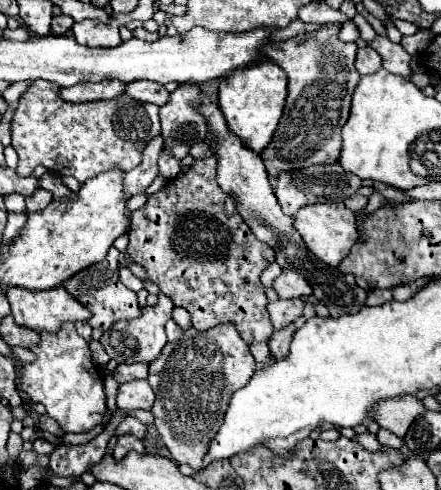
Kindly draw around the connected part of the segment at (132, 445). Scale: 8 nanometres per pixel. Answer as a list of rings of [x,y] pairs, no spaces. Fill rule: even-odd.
[[[125,434],[125,436],[119,436],[117,440],[117,446],[115,446],[115,452],[113,452],[113,458],[119,462],[127,456],[127,452],[145,452],[145,446],[143,446],[143,440],[131,436],[131,434]]]

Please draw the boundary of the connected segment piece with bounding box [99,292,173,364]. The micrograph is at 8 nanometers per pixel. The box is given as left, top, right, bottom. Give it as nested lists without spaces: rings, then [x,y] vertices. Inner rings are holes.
[[[163,292],[157,294],[157,304],[155,306],[145,306],[141,308],[141,316],[127,320],[127,322],[119,322],[113,324],[109,330],[103,332],[101,336],[101,344],[105,348],[105,352],[115,358],[117,362],[151,362],[155,360],[163,346],[167,344],[167,336],[165,336],[165,322],[171,318],[171,310],[173,310],[173,302],[169,300],[169,296],[165,296]]]

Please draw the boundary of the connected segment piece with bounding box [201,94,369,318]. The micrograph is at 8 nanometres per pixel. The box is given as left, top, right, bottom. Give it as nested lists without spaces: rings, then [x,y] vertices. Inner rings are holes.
[[[201,94],[201,114],[205,114],[209,130],[215,134],[215,154],[219,156],[219,168],[217,168],[217,182],[221,184],[221,188],[225,188],[225,192],[229,192],[235,202],[237,202],[237,210],[243,216],[243,220],[247,222],[247,226],[251,228],[251,232],[265,244],[269,244],[275,254],[277,254],[277,264],[281,268],[295,268],[299,274],[303,274],[303,278],[309,282],[309,286],[313,288],[313,294],[329,308],[329,314],[333,318],[341,316],[341,314],[355,314],[365,306],[367,300],[367,290],[355,284],[355,276],[353,274],[341,274],[337,268],[331,268],[327,264],[323,264],[321,260],[317,260],[317,256],[313,256],[309,252],[309,248],[305,246],[303,238],[299,236],[299,232],[293,228],[293,218],[285,216],[275,194],[273,188],[267,180],[267,172],[263,166],[263,160],[257,152],[251,152],[249,148],[245,148],[241,144],[241,140],[229,132],[225,118],[221,114],[221,110],[217,108],[217,104],[213,104],[211,100],[207,100]]]

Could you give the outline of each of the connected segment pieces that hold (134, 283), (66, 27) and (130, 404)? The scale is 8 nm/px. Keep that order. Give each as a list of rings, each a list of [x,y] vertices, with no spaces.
[[[119,264],[119,278],[121,278],[121,282],[123,282],[127,288],[131,288],[133,292],[139,292],[139,290],[143,288],[143,282],[141,282],[125,264]]]
[[[65,14],[53,16],[53,24],[51,24],[51,28],[53,28],[53,34],[57,34],[57,36],[69,34],[71,26],[73,26],[73,18],[71,18],[71,16],[65,16]]]
[[[147,380],[125,382],[121,384],[117,394],[117,408],[123,408],[123,410],[135,410],[135,408],[151,410],[153,402],[155,402],[155,392],[151,390]]]

